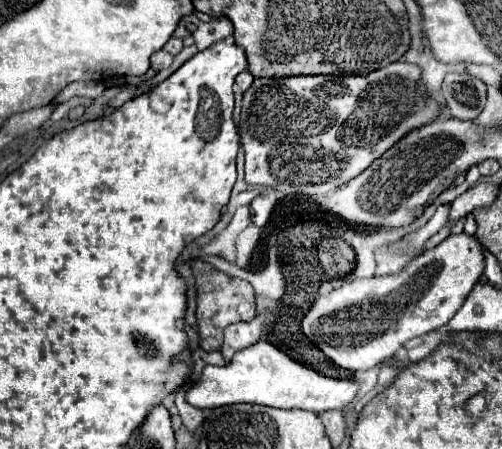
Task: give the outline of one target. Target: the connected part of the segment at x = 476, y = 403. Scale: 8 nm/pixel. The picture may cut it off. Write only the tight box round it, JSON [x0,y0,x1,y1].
[465,392,485,416]

